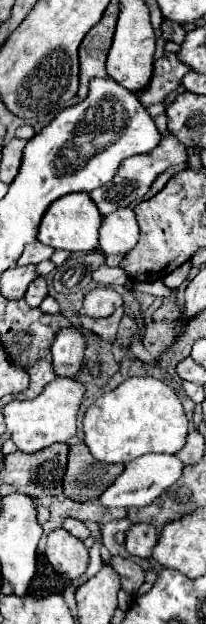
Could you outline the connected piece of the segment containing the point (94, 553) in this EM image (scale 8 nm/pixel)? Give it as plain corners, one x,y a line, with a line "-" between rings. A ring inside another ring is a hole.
94,538
94,546
90,548
90,566
88,566
88,572
86,572
82,578
78,578
76,582
72,582
74,586
78,586
78,584
84,584
84,582
86,582
90,576
98,574
100,566
104,564
104,562
102,562
102,558
100,558
100,548
102,548
102,540
100,540
100,538

